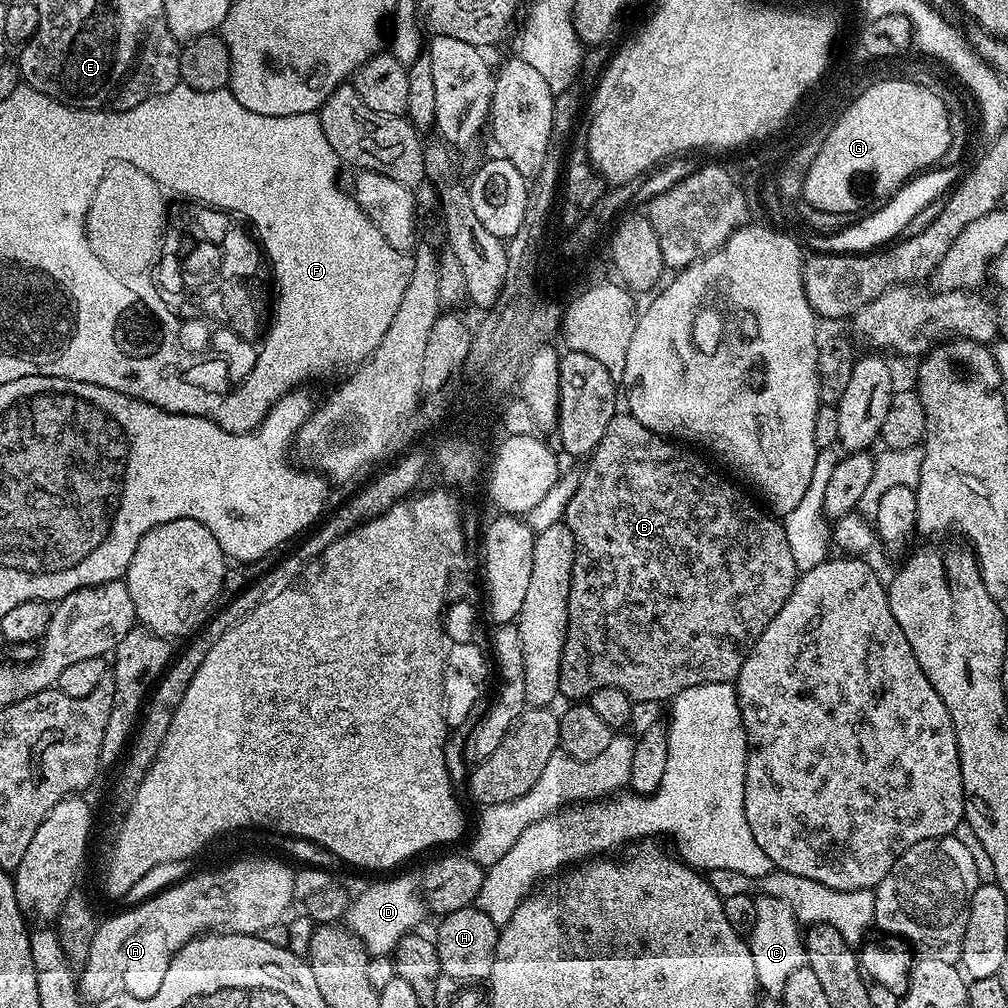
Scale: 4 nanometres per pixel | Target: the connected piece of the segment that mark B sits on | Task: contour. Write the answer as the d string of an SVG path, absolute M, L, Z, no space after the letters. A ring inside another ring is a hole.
M617 414L610 426L606 426L602 442L598 442L592 455L587 457L585 464L588 465L582 468L578 490L574 490L574 498L570 498L570 506L566 506L563 518L563 523L567 524L574 534L576 543L574 570L570 582L568 629L564 653L560 659L560 696L568 699L568 702L587 701L594 690L606 686L622 690L636 702L668 702L690 686L727 684L735 681L736 675L742 670L742 662L747 658L748 651L754 646L762 630L770 626L774 614L782 610L786 598L790 598L794 590L798 569L794 562L794 554L790 554L790 542L786 542L783 523L771 511L761 507L755 499L752 501L738 485L731 484L724 476L719 476L702 457L695 456L687 450L692 451L673 442L669 437L660 436L654 430L642 426L638 418L630 414Z

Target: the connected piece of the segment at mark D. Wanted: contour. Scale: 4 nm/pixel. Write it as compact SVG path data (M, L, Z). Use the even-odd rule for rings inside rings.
M392 874L389 880L376 880L369 888L355 893L348 905L347 927L364 944L369 956L386 956L395 953L396 946L403 936L415 932L426 917L426 905L421 889L408 876Z

